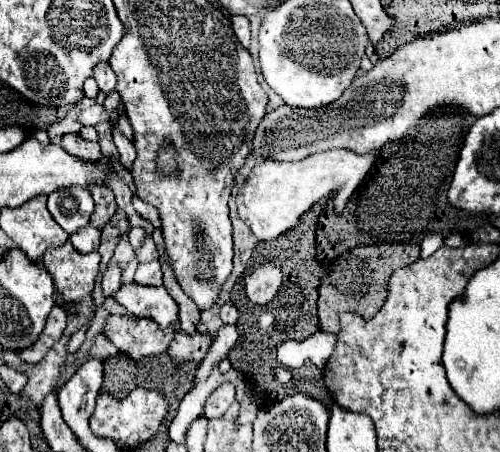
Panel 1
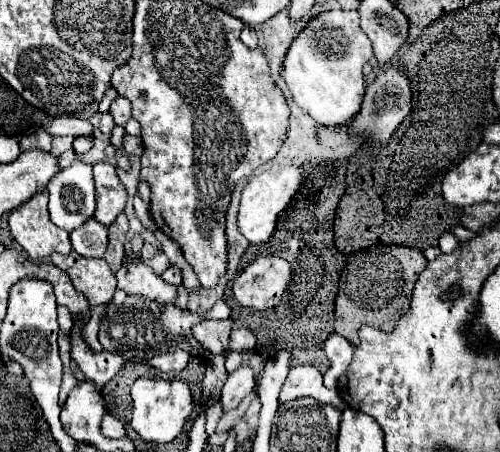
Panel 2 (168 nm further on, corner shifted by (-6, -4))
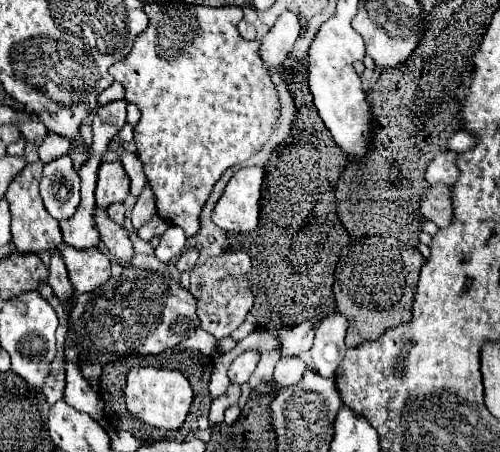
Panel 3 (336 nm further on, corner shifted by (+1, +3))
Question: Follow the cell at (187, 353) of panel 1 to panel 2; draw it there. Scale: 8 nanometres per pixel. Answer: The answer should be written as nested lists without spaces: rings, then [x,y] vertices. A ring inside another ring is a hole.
[[[203,320],[195,324],[191,332],[203,350],[211,354],[221,354],[229,344],[231,320]]]

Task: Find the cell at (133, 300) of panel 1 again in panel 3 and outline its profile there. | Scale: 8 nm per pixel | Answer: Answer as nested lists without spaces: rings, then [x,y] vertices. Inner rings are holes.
[[[100,207],[94,209],[94,223],[100,231],[100,241],[104,241],[106,249],[112,253],[112,257],[118,263],[124,263],[124,261],[132,259],[134,249],[132,249],[132,241],[130,241],[128,231],[124,229],[124,225],[114,223],[108,217],[106,209],[100,209]]]

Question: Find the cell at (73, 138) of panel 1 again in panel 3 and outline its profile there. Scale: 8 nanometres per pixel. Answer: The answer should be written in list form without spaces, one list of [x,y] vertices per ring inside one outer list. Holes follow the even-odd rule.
[[[122,161],[102,163],[98,171],[96,185],[96,201],[100,207],[108,207],[110,203],[124,201],[130,193],[130,177],[122,167]]]

